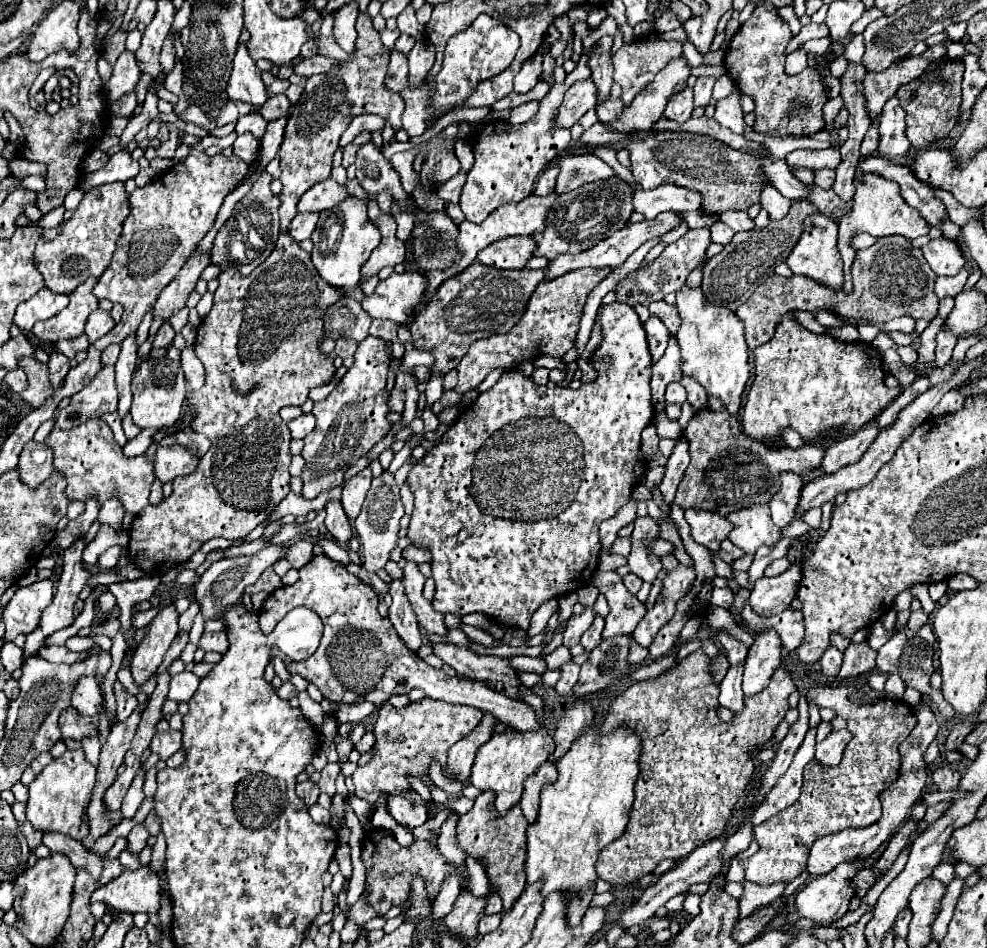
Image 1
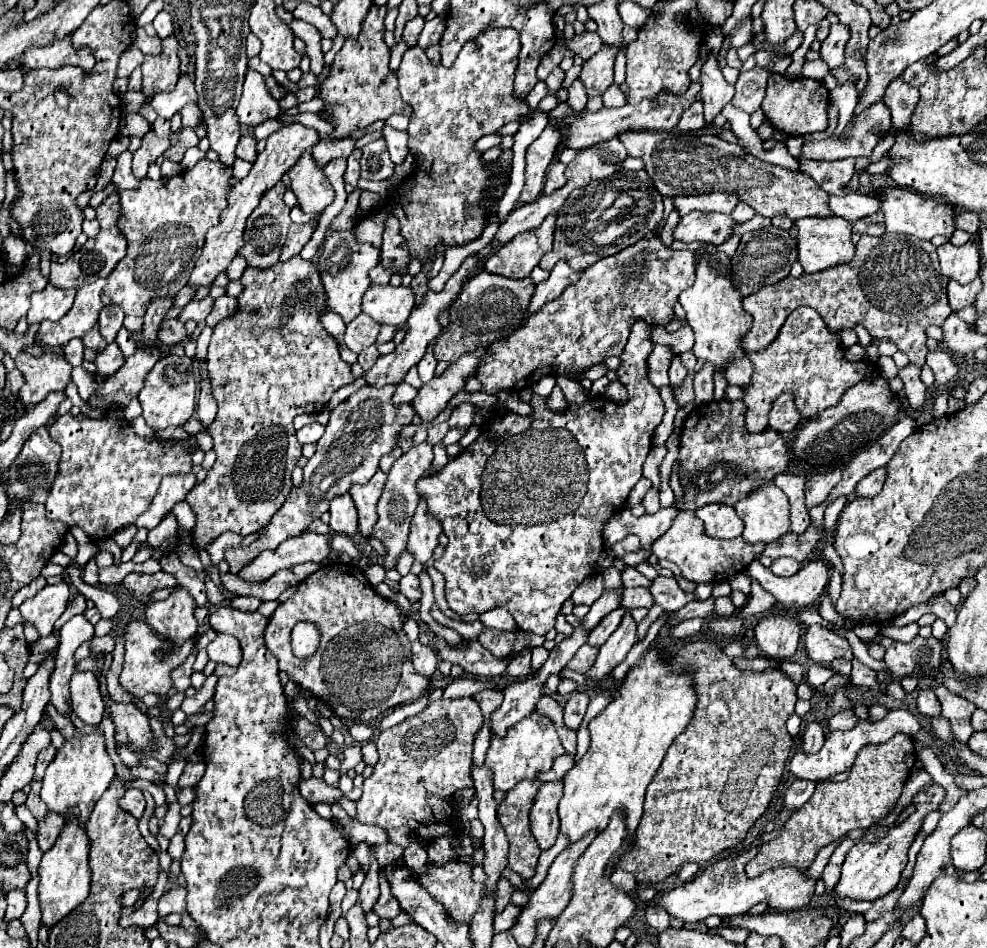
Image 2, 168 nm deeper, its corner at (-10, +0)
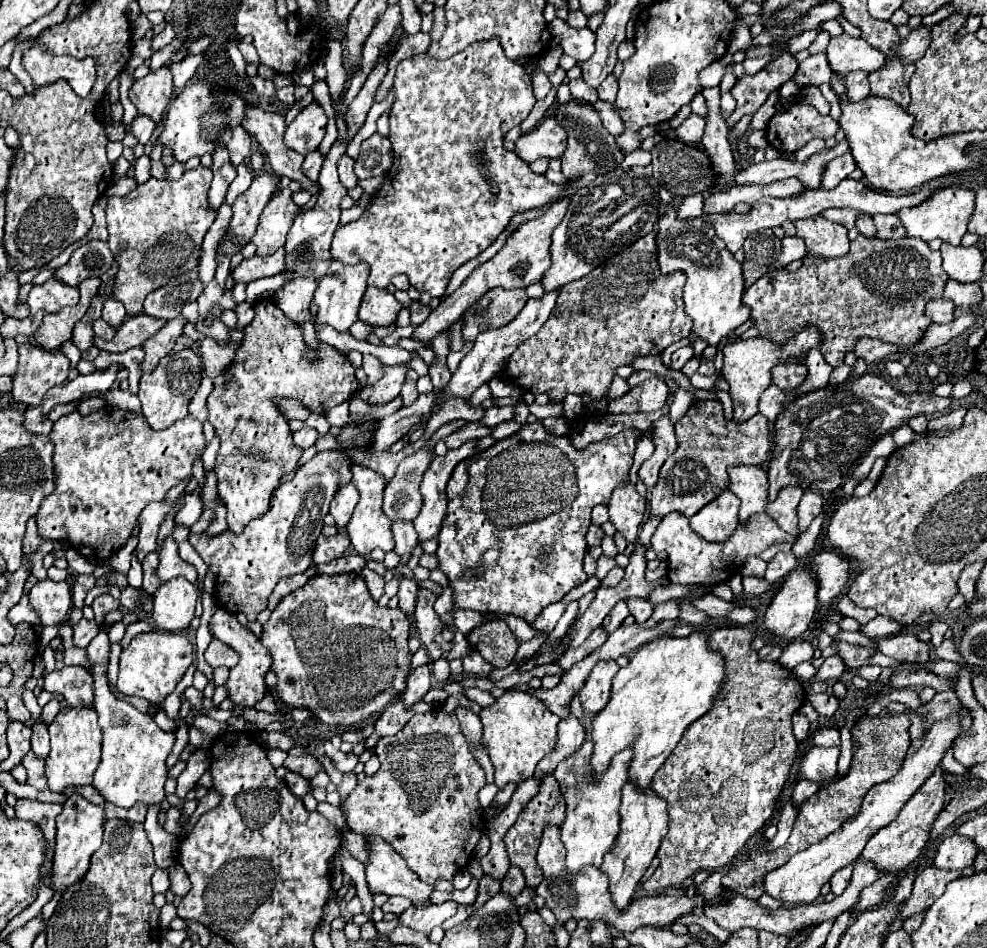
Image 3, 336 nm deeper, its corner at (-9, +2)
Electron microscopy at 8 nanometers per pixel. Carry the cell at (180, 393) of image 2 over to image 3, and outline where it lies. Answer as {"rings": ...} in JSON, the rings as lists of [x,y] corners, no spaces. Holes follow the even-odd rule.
{"rings":[[[183,349],[177,353],[169,353],[159,361],[159,365],[149,373],[141,377],[139,385],[139,399],[141,399],[141,411],[155,431],[163,431],[175,421],[183,419],[187,415],[187,405],[191,403],[193,395],[197,393],[201,379],[203,379],[203,365],[195,351]]]}

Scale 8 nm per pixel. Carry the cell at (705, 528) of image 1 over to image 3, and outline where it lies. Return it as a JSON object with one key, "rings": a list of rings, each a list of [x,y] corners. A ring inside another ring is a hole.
{"rings":[[[729,489],[691,517],[691,529],[711,543],[723,543],[738,524],[740,501]]]}

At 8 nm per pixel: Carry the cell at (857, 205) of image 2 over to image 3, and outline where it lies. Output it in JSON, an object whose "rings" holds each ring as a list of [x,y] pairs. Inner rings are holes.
{"rings":[[[859,213],[859,221],[857,221],[855,227],[861,231],[861,235],[865,235],[865,237],[875,237],[875,225],[873,225],[871,215]]]}

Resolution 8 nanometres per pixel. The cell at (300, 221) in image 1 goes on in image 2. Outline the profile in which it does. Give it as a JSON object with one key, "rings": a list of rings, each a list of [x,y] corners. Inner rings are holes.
{"rings":[[[292,223],[288,229],[288,239],[280,251],[280,261],[288,261],[294,255],[298,255],[302,247],[310,241],[310,237],[312,237],[312,227],[296,227]]]}

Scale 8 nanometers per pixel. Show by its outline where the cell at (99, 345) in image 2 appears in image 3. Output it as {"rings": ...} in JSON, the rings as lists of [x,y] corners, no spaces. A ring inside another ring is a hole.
{"rings":[[[97,319],[97,321],[93,323],[93,331],[95,331],[95,337],[99,337],[99,339],[103,339],[103,341],[111,341],[113,335],[115,335],[115,329],[109,327],[103,319]]]}

